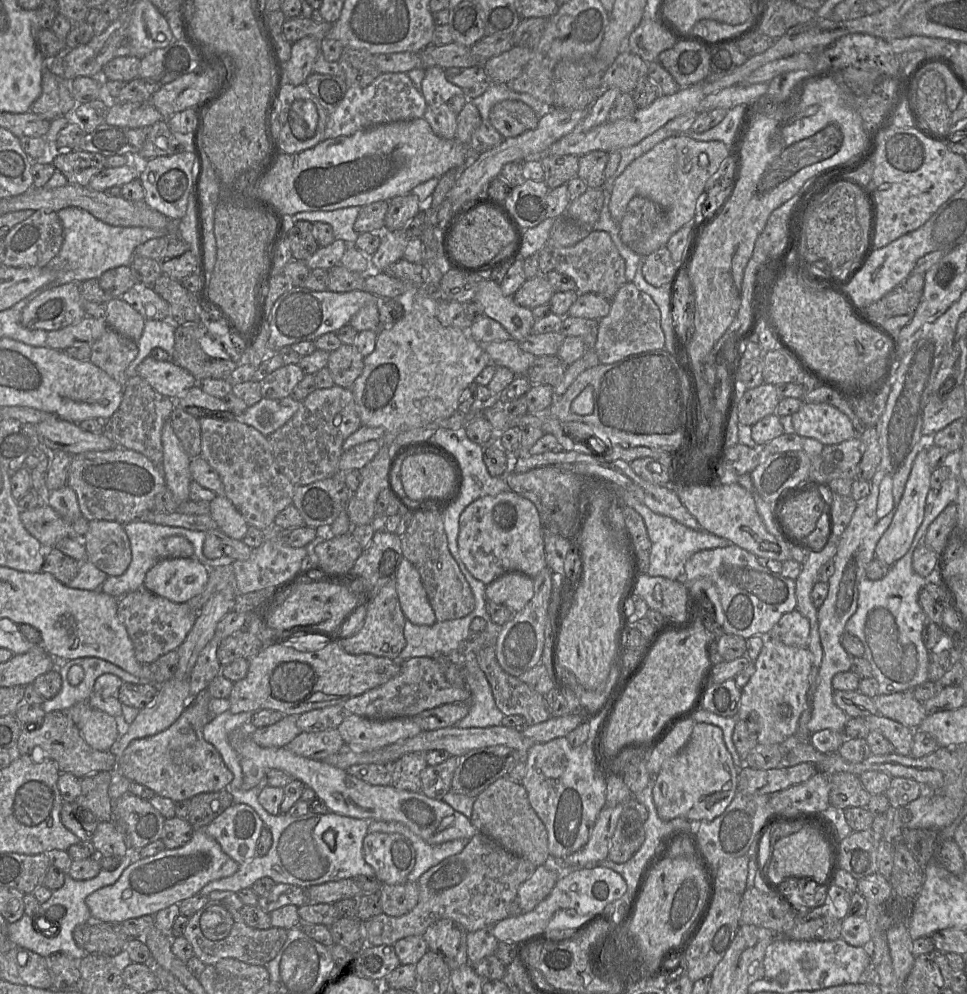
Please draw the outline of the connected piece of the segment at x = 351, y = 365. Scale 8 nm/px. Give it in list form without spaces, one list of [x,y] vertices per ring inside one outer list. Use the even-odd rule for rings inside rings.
[[[342,344],[331,352],[327,368],[334,384],[351,389],[363,371],[364,358],[355,345]]]

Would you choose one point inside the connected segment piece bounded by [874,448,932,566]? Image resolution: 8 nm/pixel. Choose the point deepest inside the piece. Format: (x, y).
(895, 542)

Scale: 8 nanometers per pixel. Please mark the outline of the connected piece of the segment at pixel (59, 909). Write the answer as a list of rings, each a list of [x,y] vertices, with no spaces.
[[[129,851],[120,859],[120,864],[116,869],[112,871],[101,869],[96,877],[89,880],[74,880],[66,874],[64,885],[60,889],[52,891],[50,898],[39,905],[35,918],[24,914],[18,921],[6,925],[7,940],[13,945],[28,949],[44,958],[62,953],[81,960],[86,952],[74,941],[73,931],[80,924],[92,922],[86,898],[100,888],[113,885],[124,870],[133,863],[137,852]]]

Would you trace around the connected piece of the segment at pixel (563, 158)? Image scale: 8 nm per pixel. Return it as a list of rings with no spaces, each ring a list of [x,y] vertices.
[[[573,154],[540,155],[544,171],[544,182],[549,189],[567,183],[577,176],[579,170],[578,158]]]

